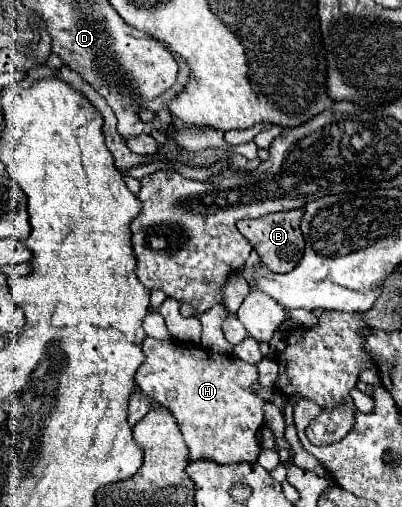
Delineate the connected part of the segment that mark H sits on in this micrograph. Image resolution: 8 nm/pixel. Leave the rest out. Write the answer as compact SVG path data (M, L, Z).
M143 340L145 362L139 366L135 374L135 382L139 388L161 406L169 408L175 416L183 440L189 448L189 462L211 460L217 464L239 464L239 462L255 462L261 446L257 440L257 430L263 426L263 406L265 400L257 394L255 386L259 386L259 372L253 364L247 364L231 354L225 356L225 368L221 368L221 354L209 352L201 346L181 344L175 340Z

